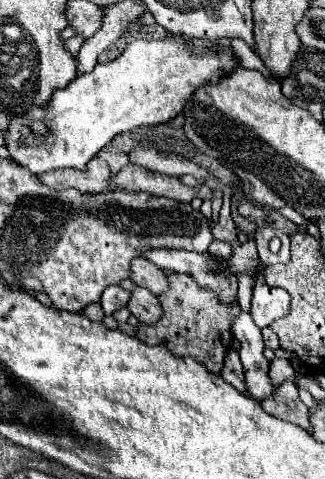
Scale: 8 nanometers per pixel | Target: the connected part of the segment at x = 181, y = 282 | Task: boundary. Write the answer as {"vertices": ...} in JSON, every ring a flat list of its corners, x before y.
{"vertices":[[165,272,169,278,169,292,159,296,165,316,155,324,155,326,145,326,141,324,137,330,139,340,145,344,165,344,165,348,173,356,191,356,199,360,209,372,219,374,223,368,223,356,227,348,231,346,231,320,239,308,227,308,219,304,217,296,213,292,207,292,199,288,199,284,187,276,187,274,177,274,177,272]]}

